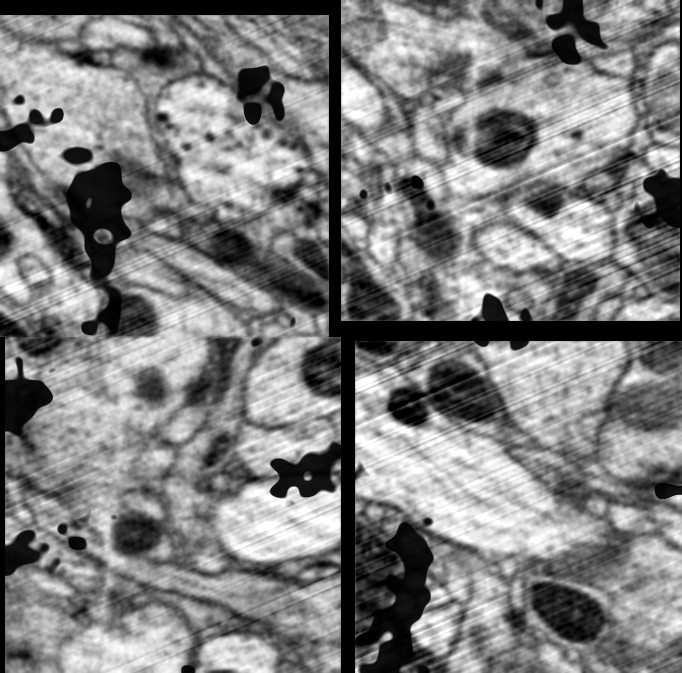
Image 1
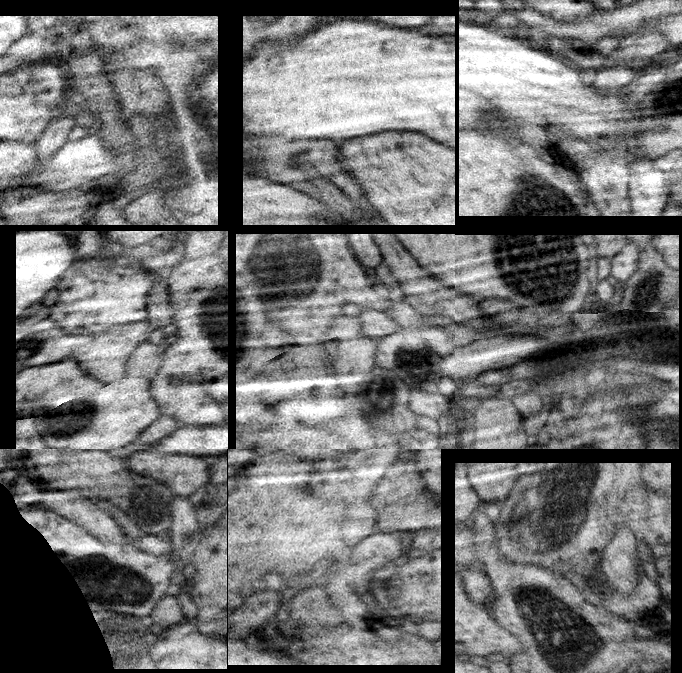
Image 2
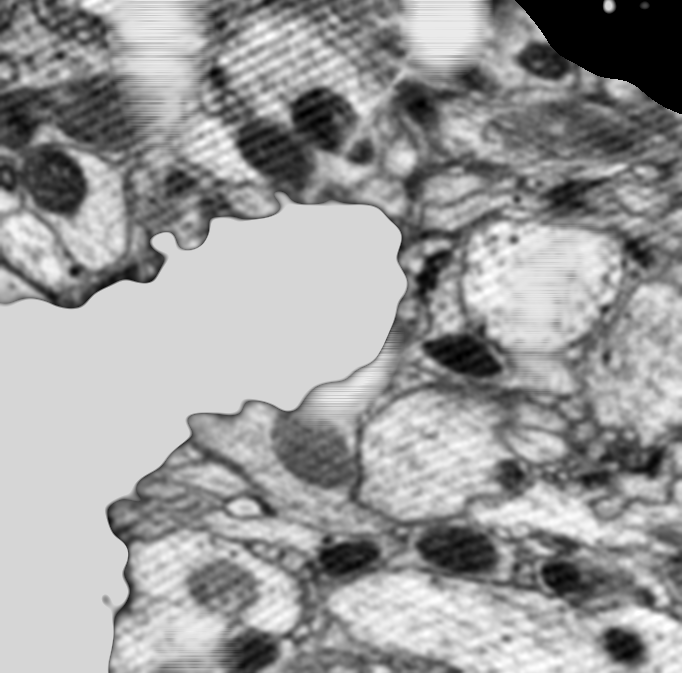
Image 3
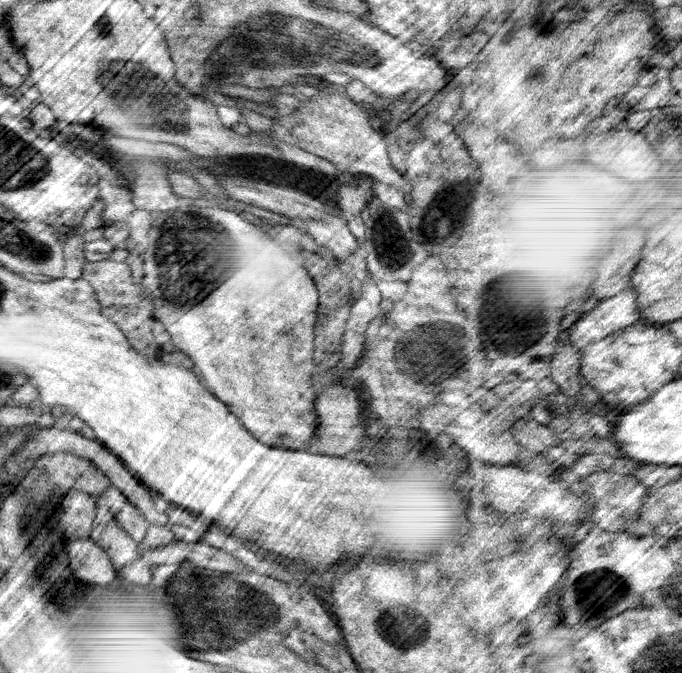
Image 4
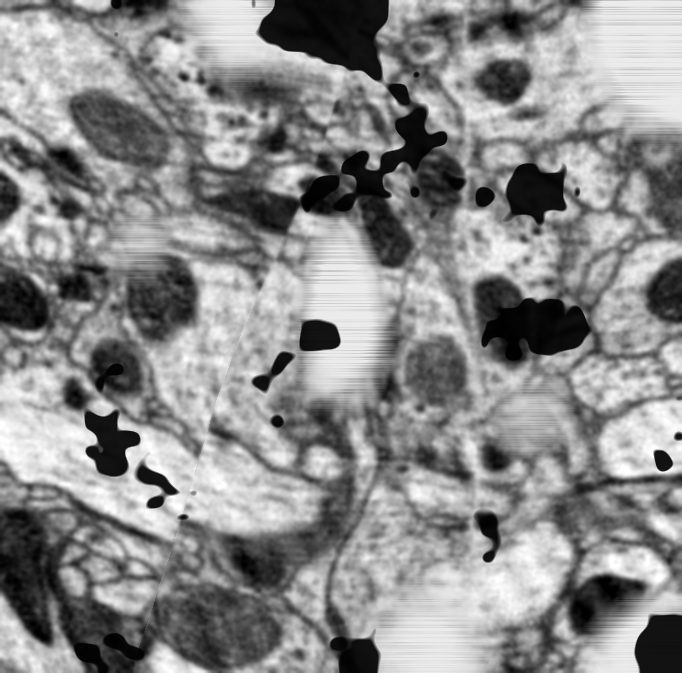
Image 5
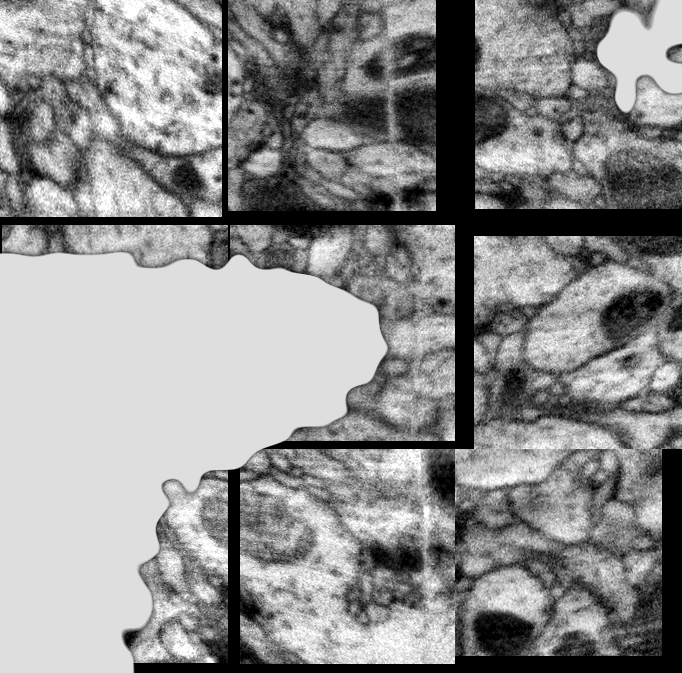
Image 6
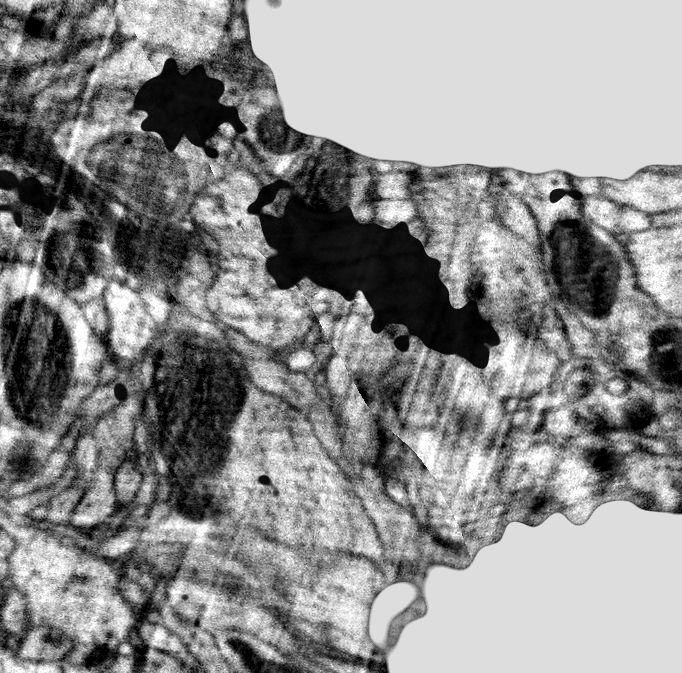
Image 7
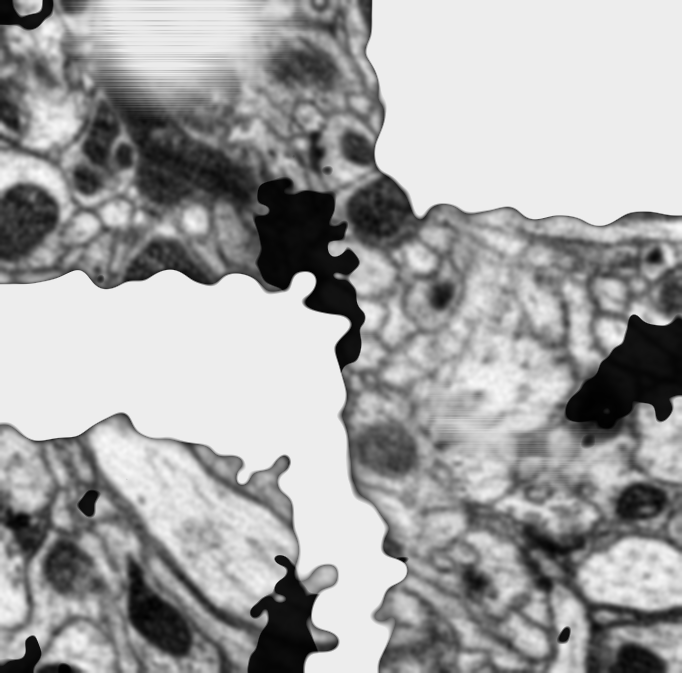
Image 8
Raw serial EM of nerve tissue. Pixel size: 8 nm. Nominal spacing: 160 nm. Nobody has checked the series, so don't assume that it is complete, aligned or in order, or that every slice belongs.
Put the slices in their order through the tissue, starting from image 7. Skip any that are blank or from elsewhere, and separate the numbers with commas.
7, 8, 2, 4, 5, 1, 3, 6

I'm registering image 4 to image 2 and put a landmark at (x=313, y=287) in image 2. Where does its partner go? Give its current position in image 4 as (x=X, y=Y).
(x=411, y=330)

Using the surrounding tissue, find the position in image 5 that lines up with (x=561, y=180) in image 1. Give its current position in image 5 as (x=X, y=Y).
(x=558, y=117)

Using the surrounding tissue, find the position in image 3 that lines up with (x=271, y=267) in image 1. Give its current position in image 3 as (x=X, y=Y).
(x=428, y=343)

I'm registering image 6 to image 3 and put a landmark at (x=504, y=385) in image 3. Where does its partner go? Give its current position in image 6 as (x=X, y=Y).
(x=133, y=174)

